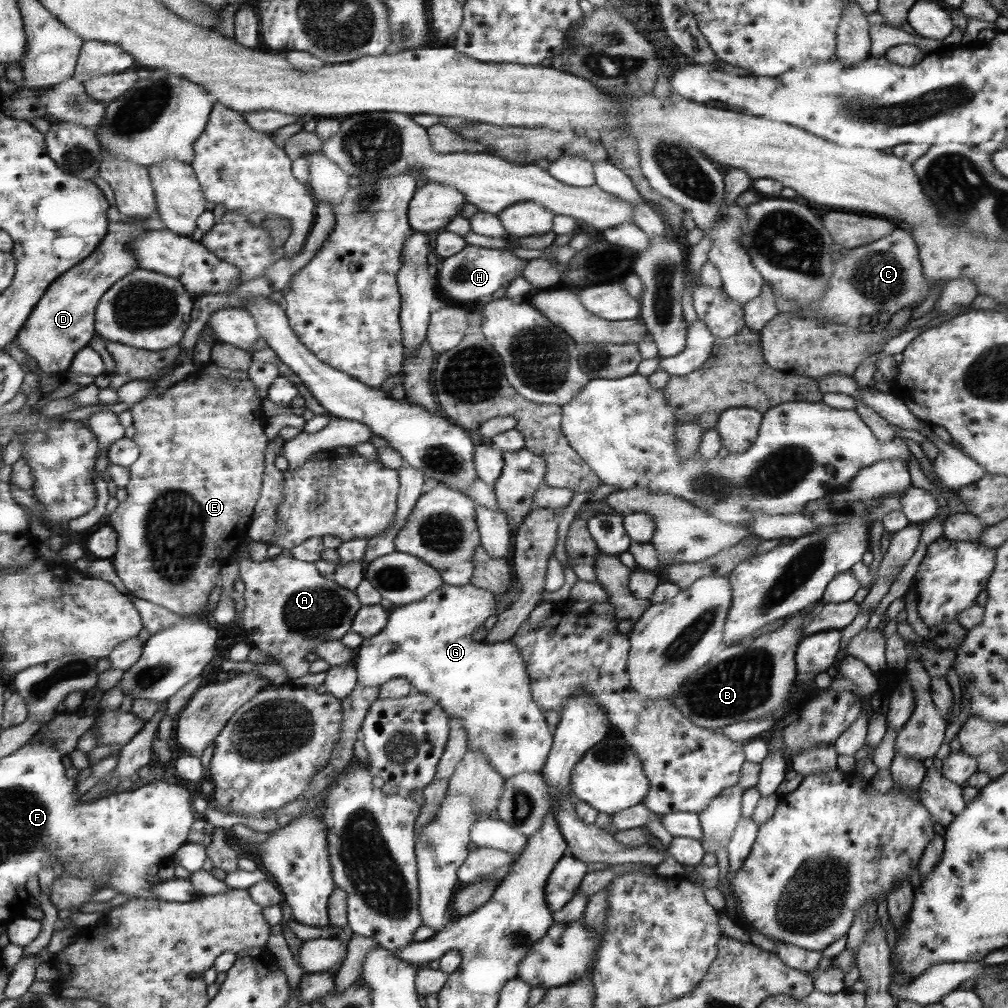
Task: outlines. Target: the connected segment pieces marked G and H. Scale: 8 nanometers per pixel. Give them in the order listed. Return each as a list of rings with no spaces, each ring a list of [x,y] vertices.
[[[442,584],[420,601],[396,606],[388,615],[384,628],[376,636],[364,638],[358,645],[352,665],[361,686],[379,686],[391,679],[404,678],[412,692],[435,699],[448,718],[460,720],[467,739],[466,749],[481,751],[481,755],[492,764],[493,771],[507,781],[523,772],[540,773],[552,746],[551,734],[532,698],[531,683],[517,646],[508,640],[485,644],[471,638],[478,626],[491,614],[498,613],[494,597],[488,590],[472,584]]]
[[[465,245],[457,254],[439,260],[438,265],[435,278],[441,296],[453,304],[465,306],[488,299],[503,285],[507,286],[507,283],[521,275],[526,262],[505,249]]]

